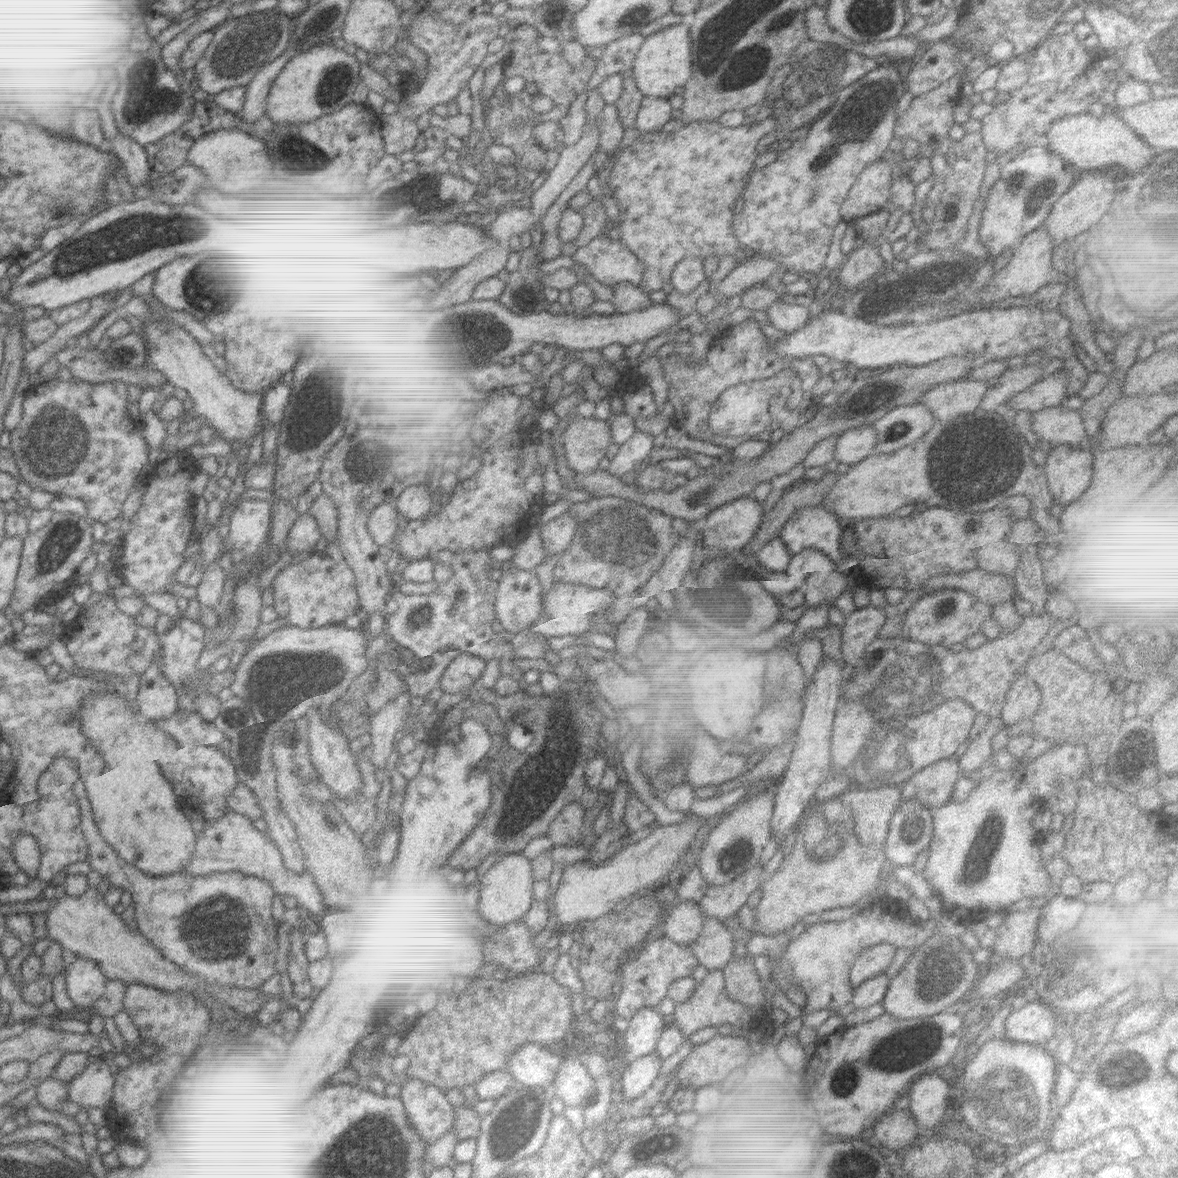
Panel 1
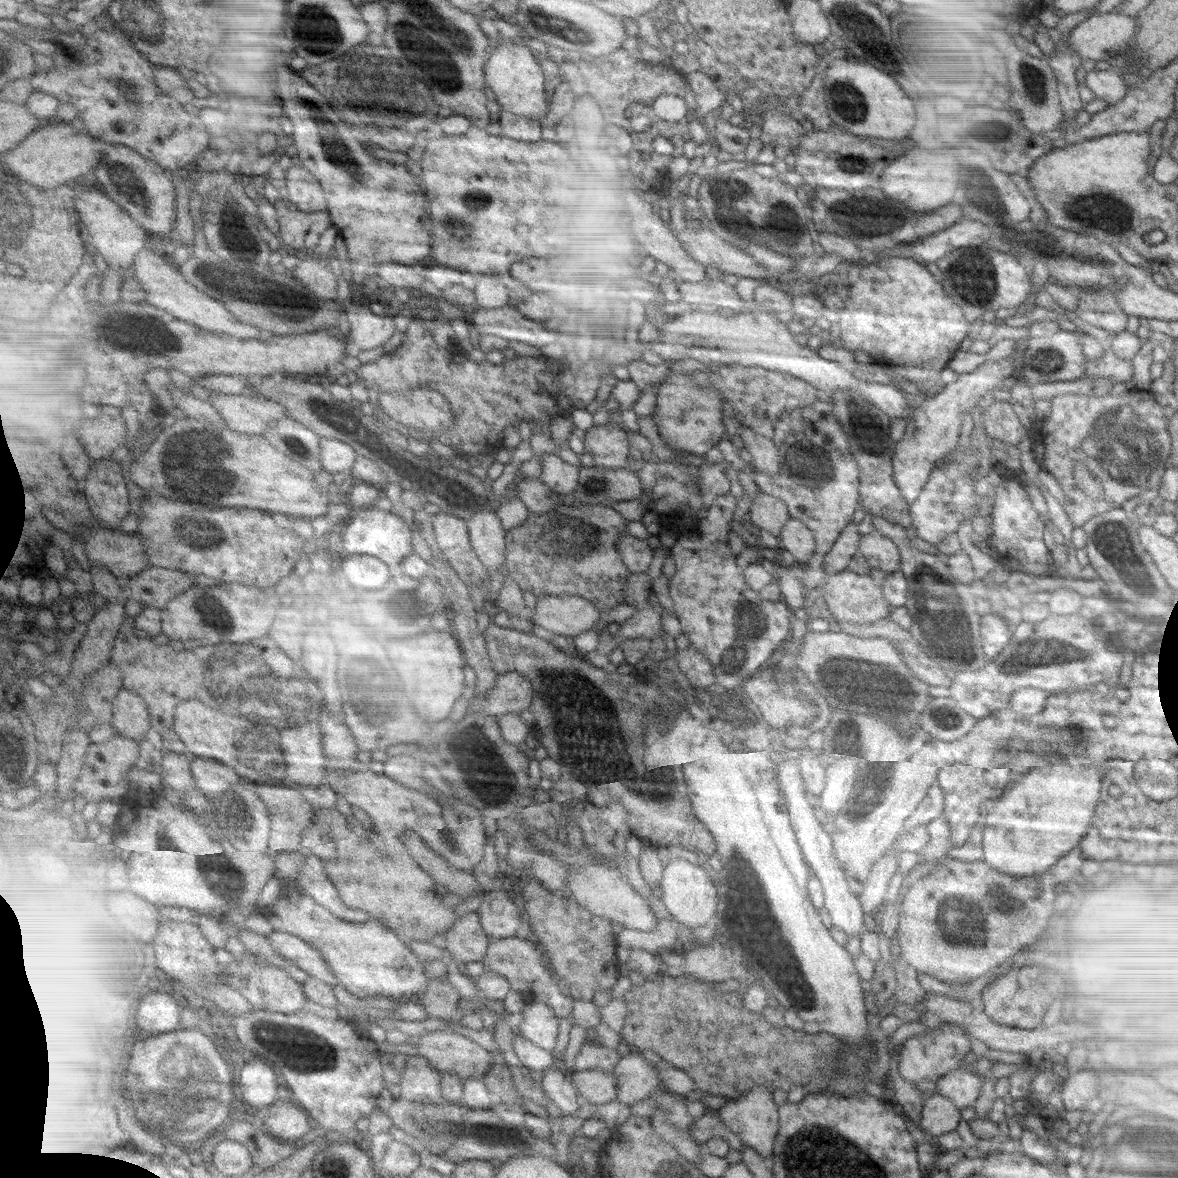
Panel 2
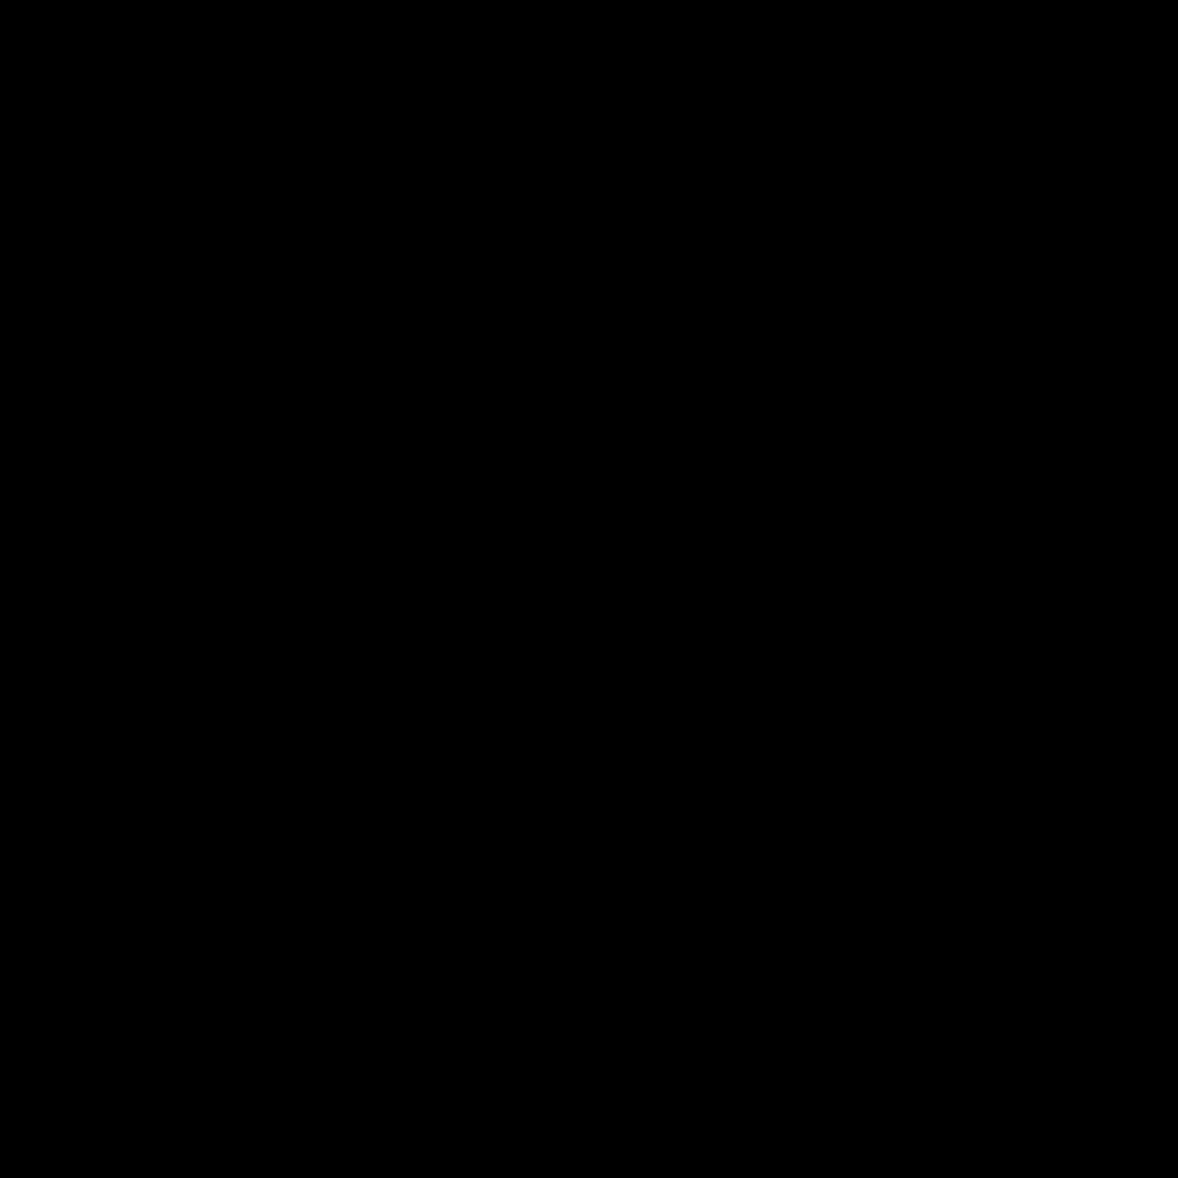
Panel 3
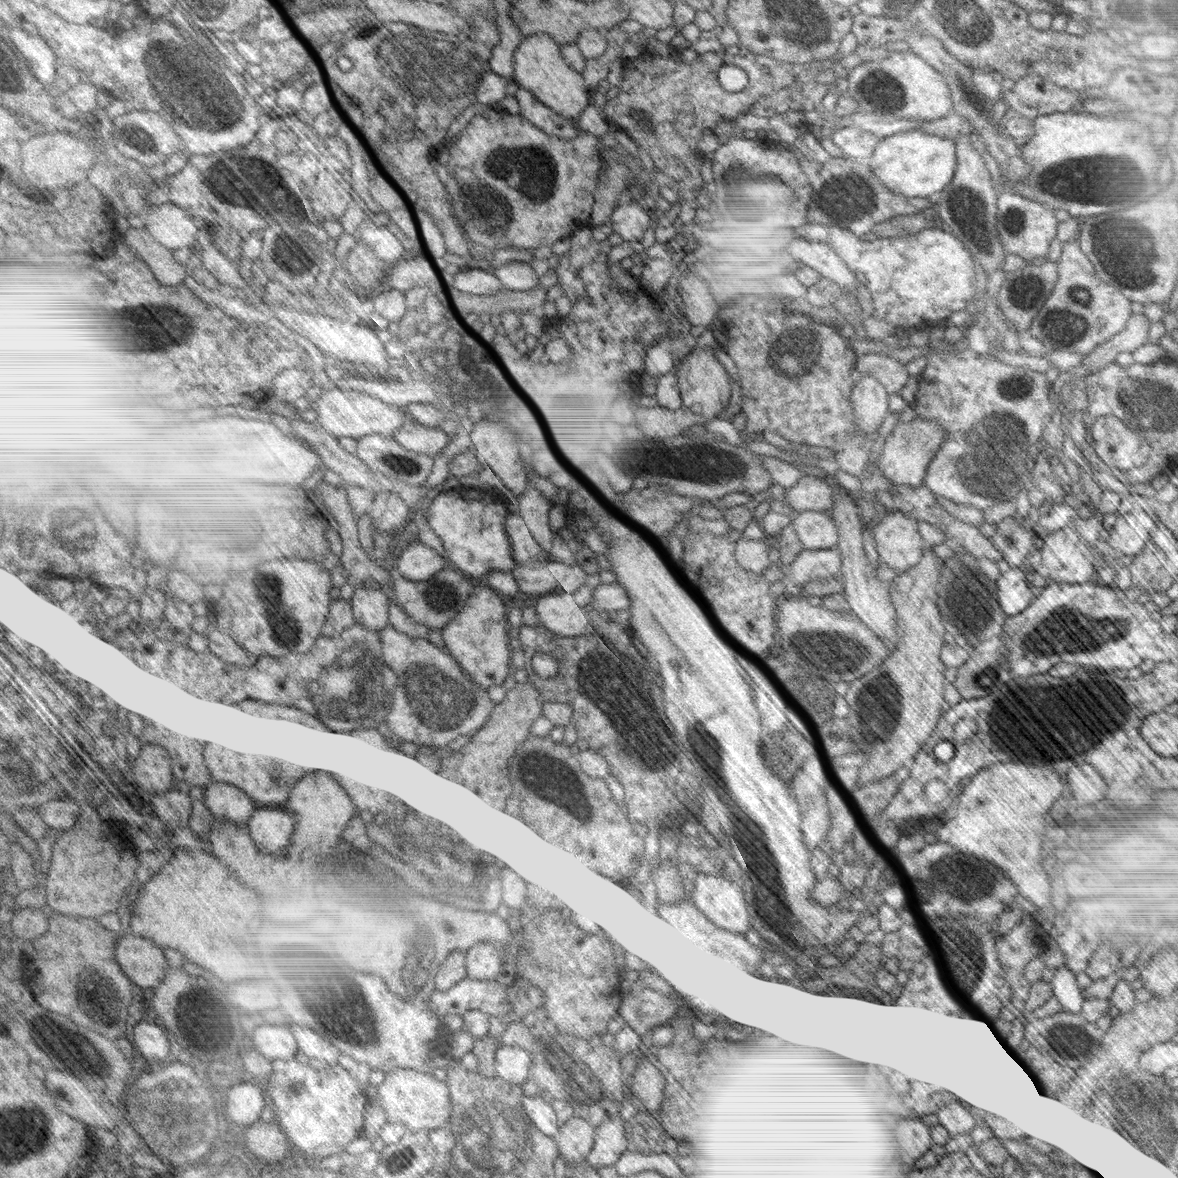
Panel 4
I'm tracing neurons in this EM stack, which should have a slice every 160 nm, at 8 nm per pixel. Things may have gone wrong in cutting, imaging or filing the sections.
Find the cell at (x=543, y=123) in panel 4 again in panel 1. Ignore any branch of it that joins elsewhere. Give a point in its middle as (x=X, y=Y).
(x=652, y=113)

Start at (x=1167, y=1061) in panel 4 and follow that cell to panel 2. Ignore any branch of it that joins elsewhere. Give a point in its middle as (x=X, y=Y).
(x=1175, y=1078)

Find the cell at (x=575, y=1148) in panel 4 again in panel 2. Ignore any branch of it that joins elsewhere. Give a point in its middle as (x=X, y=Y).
(x=598, y=1087)

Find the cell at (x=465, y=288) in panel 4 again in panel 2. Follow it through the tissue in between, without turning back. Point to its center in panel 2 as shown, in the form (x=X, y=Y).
(x=510, y=324)

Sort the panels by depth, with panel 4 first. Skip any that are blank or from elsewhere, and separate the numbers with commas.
4, 2, 1

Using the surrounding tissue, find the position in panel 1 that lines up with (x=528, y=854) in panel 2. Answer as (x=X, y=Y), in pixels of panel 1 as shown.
(x=653, y=860)

